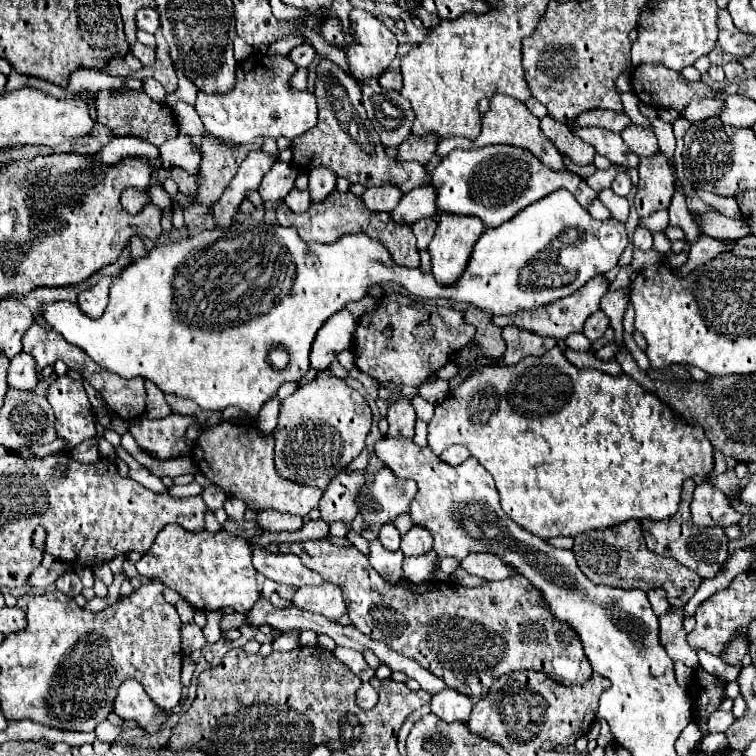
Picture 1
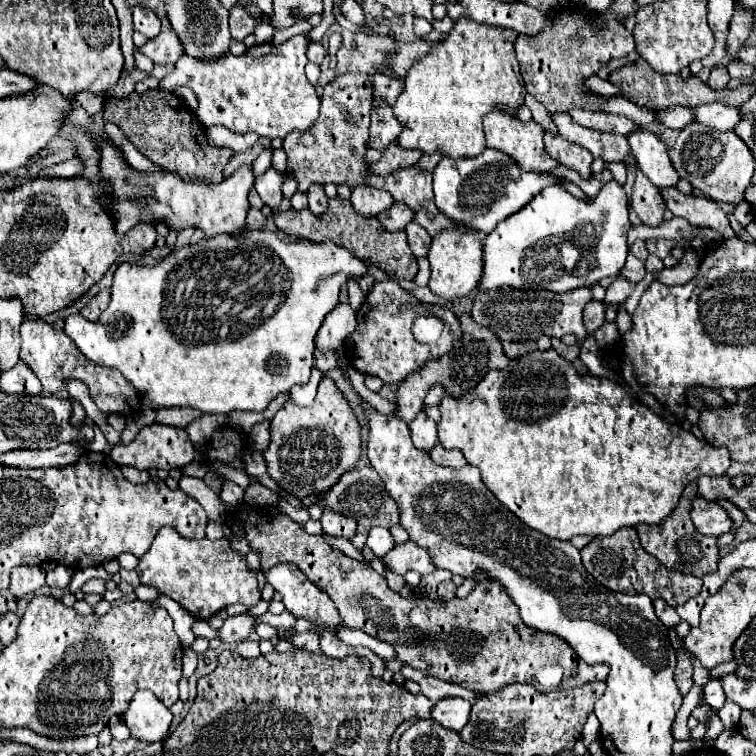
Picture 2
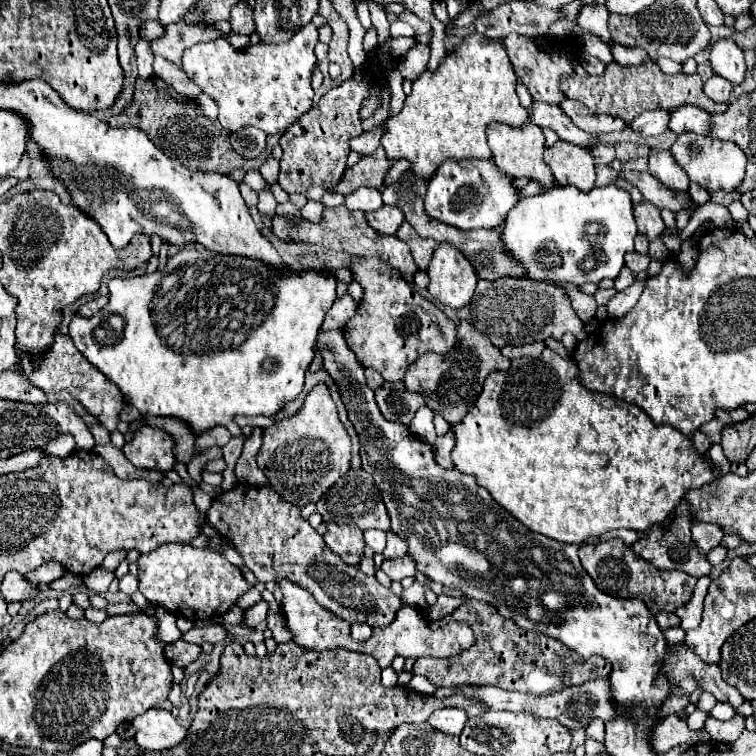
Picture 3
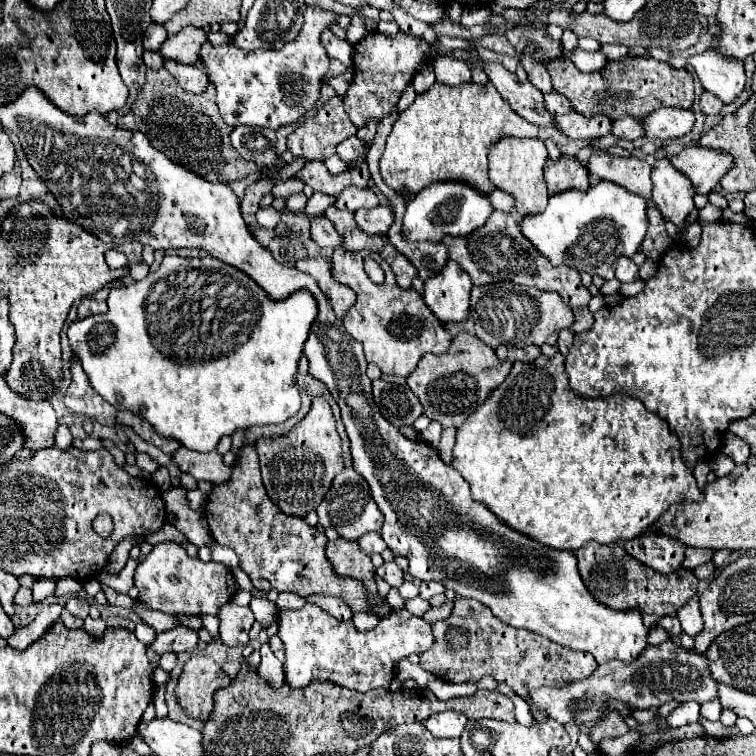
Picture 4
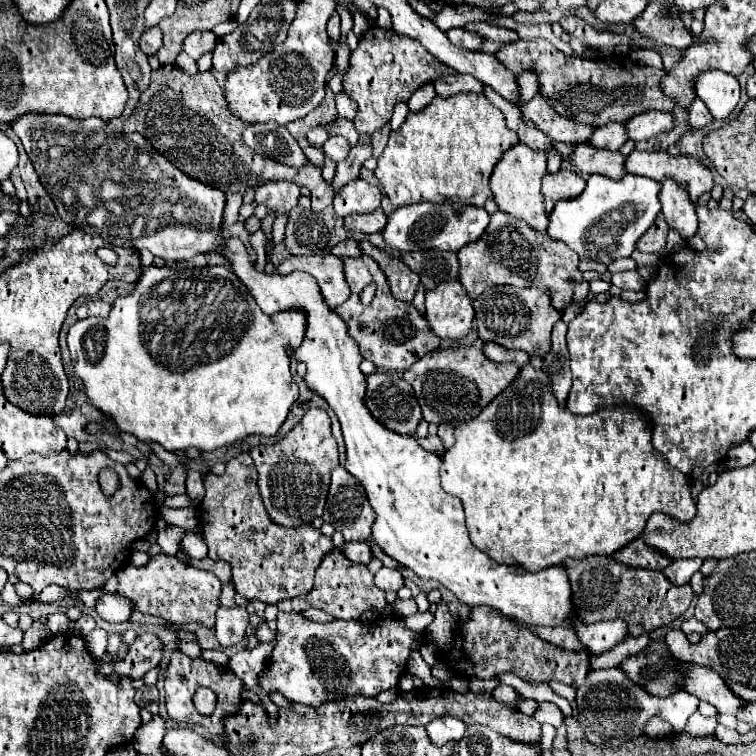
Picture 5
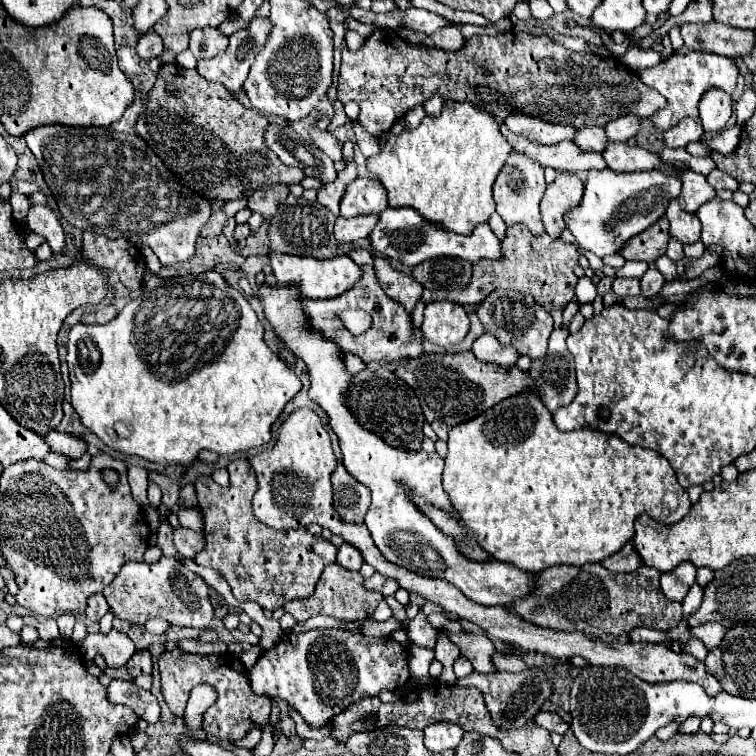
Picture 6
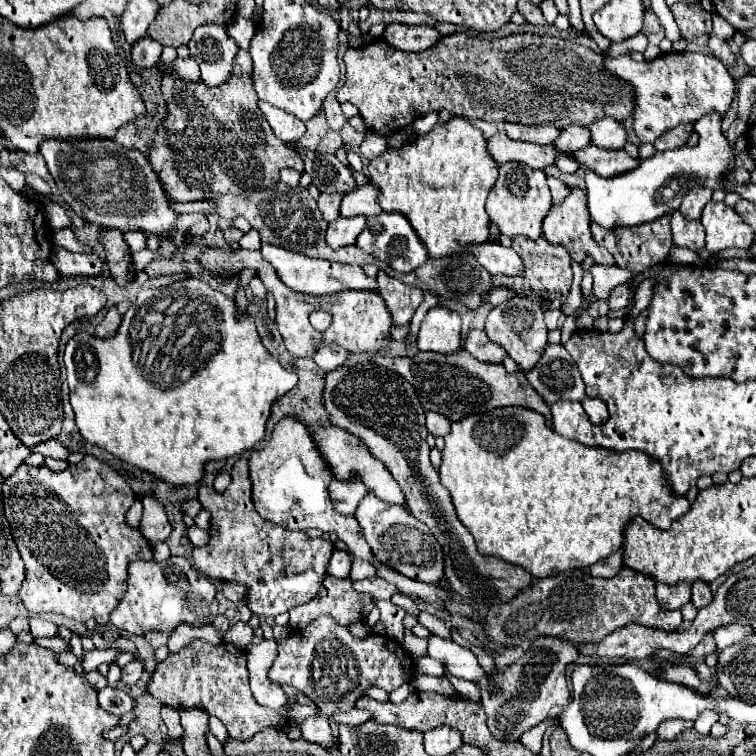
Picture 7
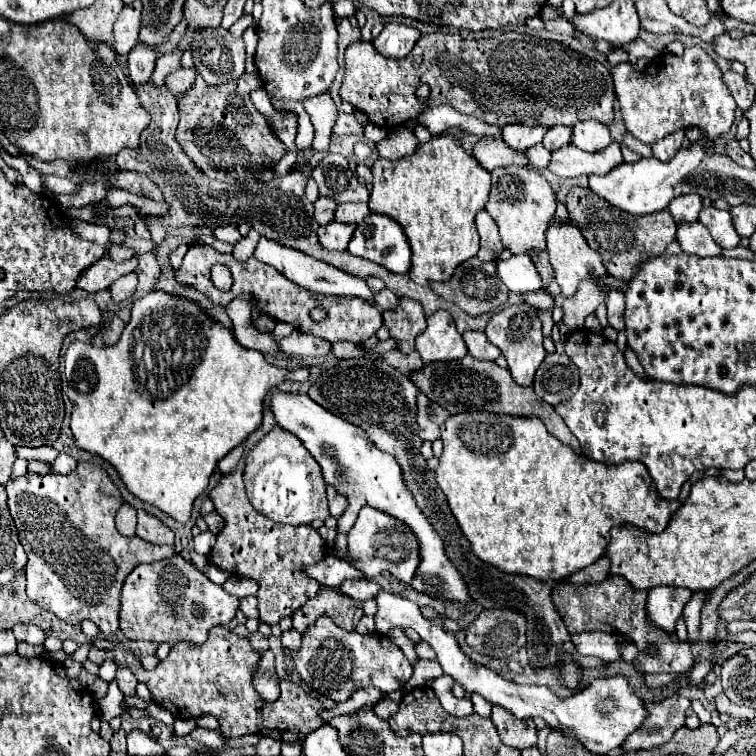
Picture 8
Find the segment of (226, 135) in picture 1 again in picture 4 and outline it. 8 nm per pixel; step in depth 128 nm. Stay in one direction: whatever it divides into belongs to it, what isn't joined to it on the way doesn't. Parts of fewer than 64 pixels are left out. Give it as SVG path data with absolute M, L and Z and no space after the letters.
M306 6L304 12L304 26L298 34L298 38L290 44L286 44L280 50L242 50L236 46L228 46L228 44L212 44L210 40L206 40L200 48L198 54L198 64L204 68L208 82L216 86L216 104L220 108L220 116L226 124L234 126L260 126L260 128L270 128L270 130L278 130L284 124L292 124L296 122L300 116L304 116L320 98L320 80L324 78L326 70L328 70L328 56L320 44L320 34L322 30L330 24L336 22L336 14L314 8L314 6Z

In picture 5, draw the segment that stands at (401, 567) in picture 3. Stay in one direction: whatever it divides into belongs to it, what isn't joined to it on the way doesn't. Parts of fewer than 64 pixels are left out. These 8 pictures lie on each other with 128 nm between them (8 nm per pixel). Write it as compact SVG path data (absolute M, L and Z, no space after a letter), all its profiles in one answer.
M380 568L374 576L374 584L380 588L380 590L394 590L398 592L402 586L404 586L404 578L398 570L392 570L392 568Z

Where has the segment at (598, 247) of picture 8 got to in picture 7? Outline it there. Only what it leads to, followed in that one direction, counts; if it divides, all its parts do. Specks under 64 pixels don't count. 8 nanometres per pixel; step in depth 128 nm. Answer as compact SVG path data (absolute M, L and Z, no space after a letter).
M664 214L660 220L642 224L642 226L634 226L634 228L618 228L614 232L606 232L604 228L592 224L592 236L598 242L598 246L606 248L616 264L620 268L628 268L634 272L644 272L650 266L664 262L668 258L668 252L672 248L672 234L670 234L670 214Z

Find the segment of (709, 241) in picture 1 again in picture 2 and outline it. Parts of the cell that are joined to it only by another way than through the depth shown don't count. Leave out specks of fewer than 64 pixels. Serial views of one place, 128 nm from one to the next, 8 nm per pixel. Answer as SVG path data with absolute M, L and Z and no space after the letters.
M648 272L645 278L636 284L634 291L632 294L626 299L624 302L624 306L627 312L631 315L636 309L640 297L644 290L655 280L655 276L653 273Z

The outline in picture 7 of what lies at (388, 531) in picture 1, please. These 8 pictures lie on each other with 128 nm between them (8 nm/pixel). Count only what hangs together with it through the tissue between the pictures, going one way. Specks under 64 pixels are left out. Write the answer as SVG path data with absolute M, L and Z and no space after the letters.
M334 550L326 572L328 572L330 576L336 576L336 578L348 578L350 568L352 568L352 560L354 560L354 558L352 558L350 552L346 552L346 550Z

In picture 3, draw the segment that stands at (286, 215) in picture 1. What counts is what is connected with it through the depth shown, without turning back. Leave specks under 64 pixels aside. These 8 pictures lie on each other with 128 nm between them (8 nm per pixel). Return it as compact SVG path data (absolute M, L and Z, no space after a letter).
M338 206L338 208L326 208L324 210L324 218L322 222L314 224L308 222L304 218L298 216L274 216L272 218L272 232L280 238L280 240L288 240L288 242L302 242L314 248L328 248L328 250L336 250L336 252L348 252L352 256L364 256L364 258L380 258L382 262L390 264L392 268L396 268L396 272L406 280L412 282L414 272L418 270L408 244L404 244L404 240L400 240L398 236L382 236L376 230L370 228L366 216L362 212L350 212L346 206Z

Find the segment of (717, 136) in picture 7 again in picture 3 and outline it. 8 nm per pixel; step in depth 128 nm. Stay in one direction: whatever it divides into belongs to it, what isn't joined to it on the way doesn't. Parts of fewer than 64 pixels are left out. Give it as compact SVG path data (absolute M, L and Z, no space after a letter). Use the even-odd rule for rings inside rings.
M720 38L712 46L710 64L714 74L730 80L732 84L740 84L744 80L744 72L746 72L744 54L732 38ZM554 186L542 194L522 198L506 216L500 226L500 240L508 254L524 266L526 278L550 284L574 284L582 286L588 282L598 284L602 278L616 278L624 266L624 254L634 250L634 238L638 234L632 216L630 194L616 186L592 188L590 192L580 192L572 186Z

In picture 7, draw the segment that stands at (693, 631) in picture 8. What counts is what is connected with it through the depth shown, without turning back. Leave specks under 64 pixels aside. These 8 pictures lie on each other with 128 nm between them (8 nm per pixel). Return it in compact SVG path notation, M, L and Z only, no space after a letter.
M696 580L696 584L692 584L692 602L696 608L706 606L712 600L712 592L710 586L704 584L704 580Z

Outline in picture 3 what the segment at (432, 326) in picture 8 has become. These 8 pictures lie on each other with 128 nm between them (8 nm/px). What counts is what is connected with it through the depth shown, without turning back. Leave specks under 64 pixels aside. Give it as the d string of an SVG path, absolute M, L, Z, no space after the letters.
M438 244L432 264L428 266L428 292L450 308L462 308L470 302L478 276L468 258L456 252L452 244Z

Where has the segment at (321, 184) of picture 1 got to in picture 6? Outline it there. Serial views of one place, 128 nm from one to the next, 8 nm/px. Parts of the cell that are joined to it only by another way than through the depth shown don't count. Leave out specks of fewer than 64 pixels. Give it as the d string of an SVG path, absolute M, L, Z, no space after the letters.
M352 248L352 252L348 252L348 256L350 256L358 266L372 264L372 254L370 254L366 248Z

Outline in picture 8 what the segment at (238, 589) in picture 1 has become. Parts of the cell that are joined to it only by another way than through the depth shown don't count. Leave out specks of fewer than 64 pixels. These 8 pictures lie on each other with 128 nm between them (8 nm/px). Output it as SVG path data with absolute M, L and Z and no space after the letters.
M174 554L168 560L138 564L124 580L120 596L120 632L132 640L168 642L192 642L202 644L208 638L208 630L218 624L228 624L236 610L238 600L212 584L196 566Z

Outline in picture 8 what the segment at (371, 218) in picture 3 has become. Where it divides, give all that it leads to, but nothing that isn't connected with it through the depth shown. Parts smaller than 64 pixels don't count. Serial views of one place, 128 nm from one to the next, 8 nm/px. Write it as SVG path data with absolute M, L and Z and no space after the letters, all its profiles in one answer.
M332 220L330 224L318 228L318 240L326 250L346 250L354 228L356 224L340 224Z

